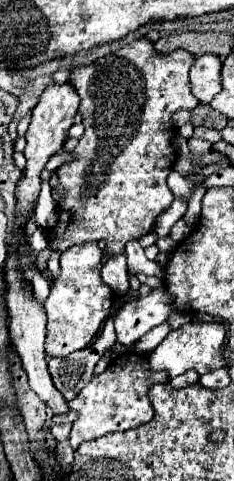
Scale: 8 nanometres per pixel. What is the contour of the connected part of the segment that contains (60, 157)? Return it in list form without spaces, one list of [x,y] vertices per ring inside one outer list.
[[[61,150],[61,152],[57,152],[49,162],[47,162],[47,166],[45,166],[45,170],[49,170],[49,172],[55,172],[61,164],[65,164],[65,162],[71,162],[73,160],[73,154],[71,152],[65,152],[65,150]]]

